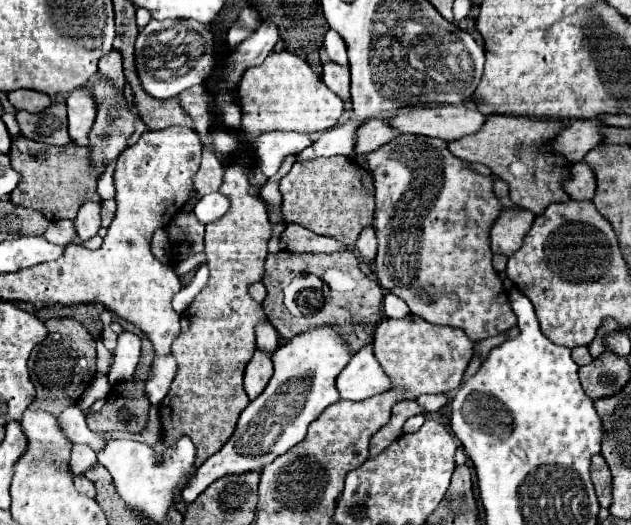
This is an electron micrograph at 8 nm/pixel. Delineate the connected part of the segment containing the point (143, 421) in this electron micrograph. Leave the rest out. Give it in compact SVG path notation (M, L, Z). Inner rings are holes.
M143 336L143 352L141 352L141 360L137 364L135 374L131 376L131 380L115 384L105 400L105 406L101 408L101 412L97 414L87 414L87 426L91 430L119 430L119 432L141 432L147 426L147 412L149 412L149 398L145 394L145 380L149 374L149 366L153 362L153 346L147 340L147 336Z

